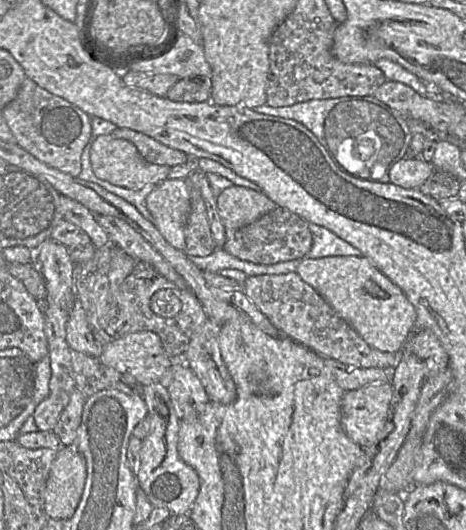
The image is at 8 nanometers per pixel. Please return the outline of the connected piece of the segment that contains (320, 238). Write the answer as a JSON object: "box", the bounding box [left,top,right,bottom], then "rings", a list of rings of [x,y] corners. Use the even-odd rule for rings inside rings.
{"box":[304,223,362,259],"rings":[[[308,223],[313,242],[304,258],[318,259],[332,256],[362,256],[360,250],[344,241],[332,231],[314,223]]]}

